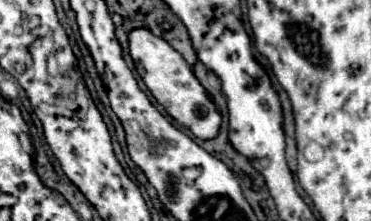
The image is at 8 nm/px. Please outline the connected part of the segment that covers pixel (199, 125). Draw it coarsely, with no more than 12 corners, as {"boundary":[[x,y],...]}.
{"boundary":[[148,29],[130,55],[156,101],[198,139],[222,125],[184,57]]}

